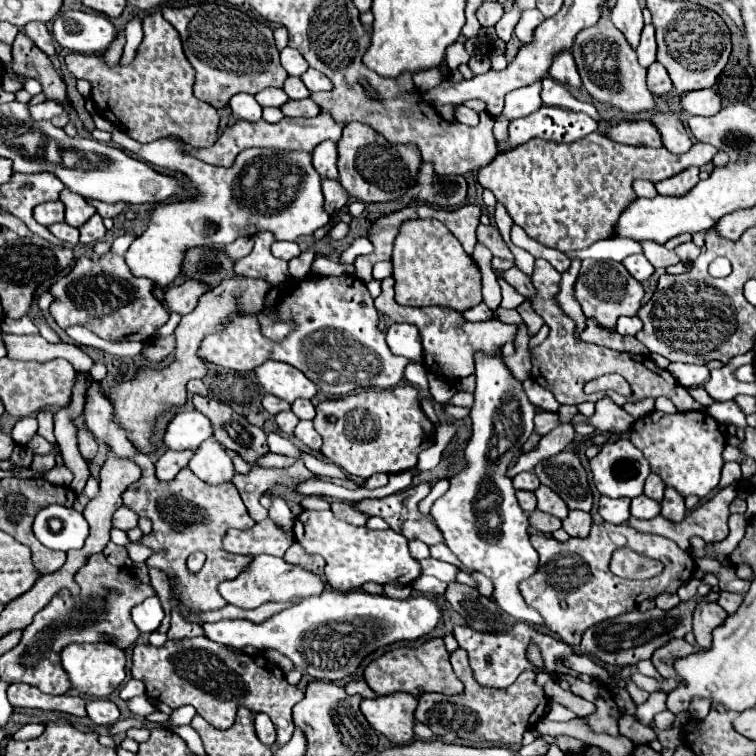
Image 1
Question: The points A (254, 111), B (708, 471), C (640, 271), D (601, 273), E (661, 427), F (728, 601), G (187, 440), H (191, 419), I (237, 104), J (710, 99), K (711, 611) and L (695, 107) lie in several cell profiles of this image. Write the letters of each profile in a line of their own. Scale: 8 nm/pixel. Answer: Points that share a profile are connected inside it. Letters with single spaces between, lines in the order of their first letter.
A I
B E
C
D
F
G H
J L
K

